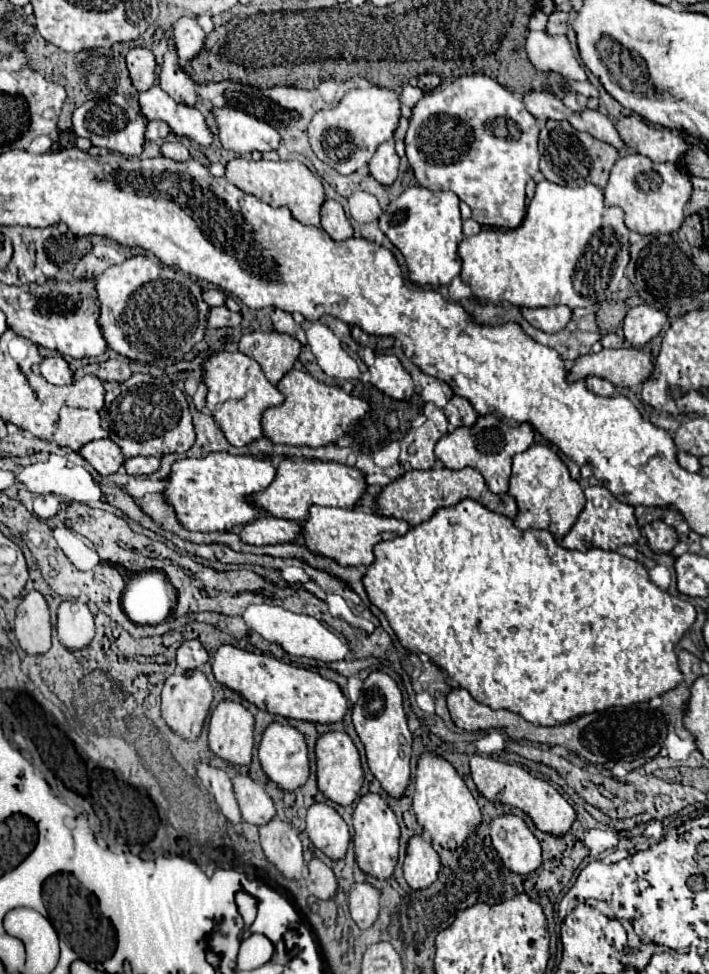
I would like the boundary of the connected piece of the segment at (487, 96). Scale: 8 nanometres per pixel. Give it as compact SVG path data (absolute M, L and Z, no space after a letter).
M487 75L457 77L449 85L443 83L437 89L425 93L425 97L415 105L413 119L409 123L411 125L405 137L407 159L423 187L431 191L451 189L471 207L473 219L481 225L513 229L523 221L525 185L539 171L539 127L537 119L529 115L517 93L507 91Z

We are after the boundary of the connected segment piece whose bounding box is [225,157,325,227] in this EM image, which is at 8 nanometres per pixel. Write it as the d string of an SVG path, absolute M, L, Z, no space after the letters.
M231 159L227 163L227 175L225 179L239 187L241 191L273 205L273 207L287 207L293 213L293 219L301 221L303 225L319 225L319 213L321 205L325 201L325 189L323 183L299 161L247 161L247 159Z

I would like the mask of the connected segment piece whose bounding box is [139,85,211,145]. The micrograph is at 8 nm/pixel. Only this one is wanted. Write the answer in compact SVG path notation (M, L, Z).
M153 85L151 89L143 91L139 95L139 105L141 105L141 113L149 121L161 119L169 123L175 135L189 137L199 145L211 143L211 133L205 129L203 115L195 107L175 103L159 85Z

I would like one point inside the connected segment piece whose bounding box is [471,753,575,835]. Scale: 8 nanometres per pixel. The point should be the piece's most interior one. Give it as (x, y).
(498, 781)

